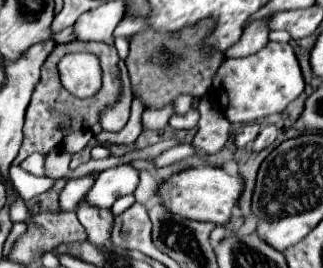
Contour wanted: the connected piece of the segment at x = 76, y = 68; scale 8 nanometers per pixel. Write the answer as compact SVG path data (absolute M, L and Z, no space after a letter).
M87 52L65 54L59 62L61 84L77 98L91 98L101 88L99 58L89 58Z

